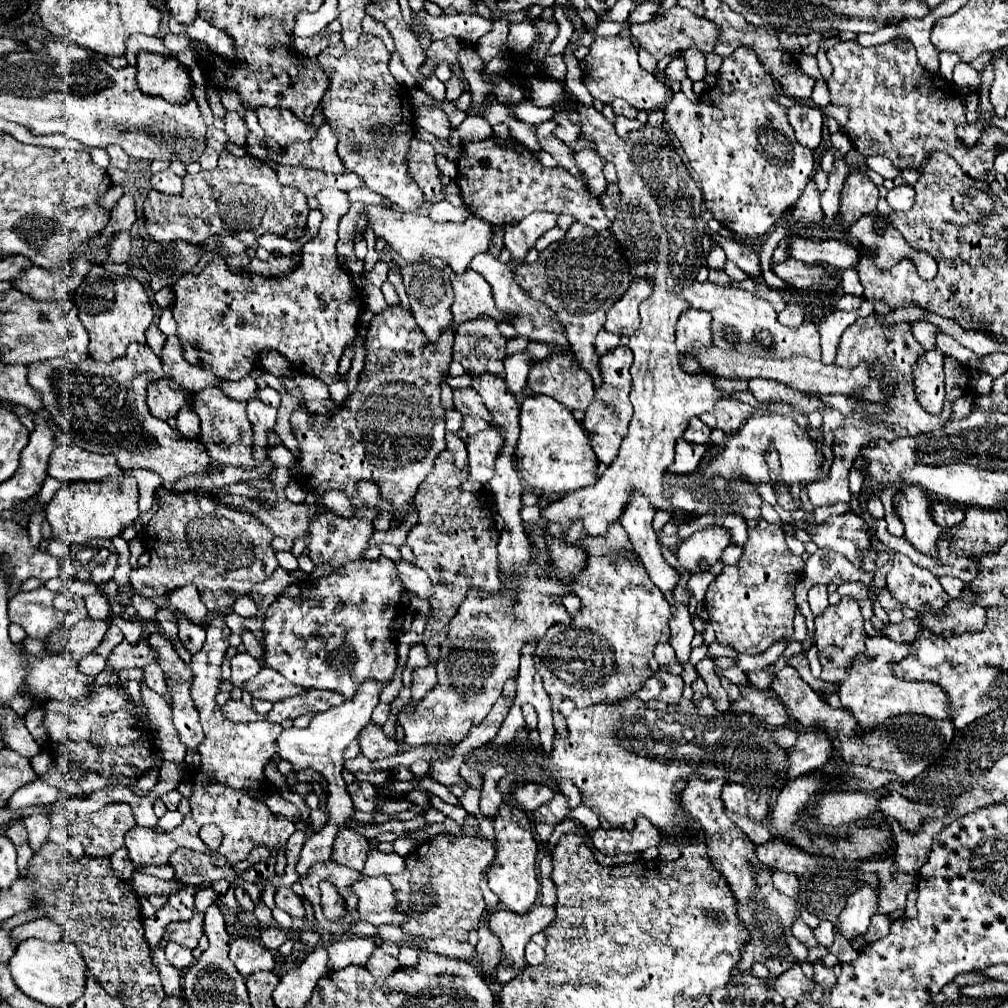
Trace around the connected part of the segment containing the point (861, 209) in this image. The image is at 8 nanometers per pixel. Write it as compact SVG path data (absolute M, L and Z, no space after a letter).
M850 171L840 191L840 217L842 229L848 241L848 227L856 223L864 213L874 211L878 205L878 187L864 171Z

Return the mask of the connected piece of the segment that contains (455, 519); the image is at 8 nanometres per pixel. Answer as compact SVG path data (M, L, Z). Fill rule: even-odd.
M454 433L446 435L446 449L436 457L432 473L424 479L414 497L414 505L420 511L420 523L408 533L408 545L414 553L414 559L410 563L428 573L434 595L430 599L432 613L422 637L430 663L426 667L414 669L412 673L412 705L416 705L426 695L426 691L436 685L436 673L432 671L432 665L438 659L438 643L448 637L448 623L458 613L458 607L464 601L466 593L472 587L476 587L482 595L494 595L500 591L496 567L498 531L484 497L484 487L472 485L466 479L466 461L468 453L464 441Z

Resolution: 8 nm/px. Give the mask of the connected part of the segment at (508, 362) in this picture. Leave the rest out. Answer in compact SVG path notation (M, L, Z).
M528 351L522 353L514 353L508 355L504 359L504 367L506 367L506 383L512 391L522 391L526 387L526 379L528 379L528 371L532 367L532 355Z

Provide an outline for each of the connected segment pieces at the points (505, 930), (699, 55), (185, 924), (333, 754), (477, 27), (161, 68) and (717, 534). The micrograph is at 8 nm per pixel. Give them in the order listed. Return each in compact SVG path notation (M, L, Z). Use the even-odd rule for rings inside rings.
M536 905L532 911L520 915L514 911L496 911L490 915L490 929L502 943L502 953L510 957L514 963L512 967L498 967L498 981L508 983L514 979L522 967L526 965L524 959L524 947L530 941L530 937L538 931L544 931L554 923L556 909Z
M690 47L684 51L684 61L686 61L686 71L692 81L702 81L706 77L706 63L704 63L704 53L696 51L696 47Z
M194 909L194 915L188 921L178 921L178 923L166 925L164 939L180 943L180 945L190 947L190 949L196 949L200 937L204 935L204 927L202 925L204 925L204 915Z
M364 683L364 687L360 687L360 691L356 691L354 699L344 701L340 707L336 709L328 709L328 711L319 712L310 721L310 725L306 729L284 729L282 735L278 737L278 757L286 759L292 764L292 772L286 777L288 785L297 784L296 774L302 769L314 769L318 773L322 773L328 781L328 815L330 821L326 823L324 829L316 831L310 839L306 839L302 853L300 853L300 861L296 863L296 871L298 875L306 875L308 869L314 863L328 863L330 861L330 851L332 851L332 843L334 843L334 835L344 827L344 821L348 821L354 815L354 805L350 795L346 793L346 783L342 779L342 753L344 749L350 745L350 741L354 741L358 737L358 733L362 731L362 727L370 721L372 709L378 705L378 695L382 693L380 683Z
M424 15L424 27L428 27L428 33L432 35L432 41L444 39L444 37L458 37L466 43L476 43L482 35L492 31L492 23L488 19L482 19L480 15Z
M138 53L138 87L146 95L164 97L172 103L184 103L190 99L190 73L172 55Z
M706 527L688 537L678 549L678 563L688 573L708 571L730 545L730 533L724 527Z

